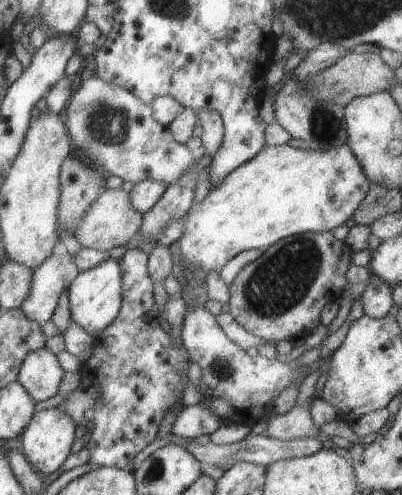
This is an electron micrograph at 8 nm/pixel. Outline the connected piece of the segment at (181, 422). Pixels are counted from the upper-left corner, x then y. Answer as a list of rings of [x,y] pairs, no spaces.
[[[197,402],[179,411],[171,425],[170,433],[177,437],[194,440],[199,435],[213,433],[221,425],[225,425],[225,421],[205,404]]]

